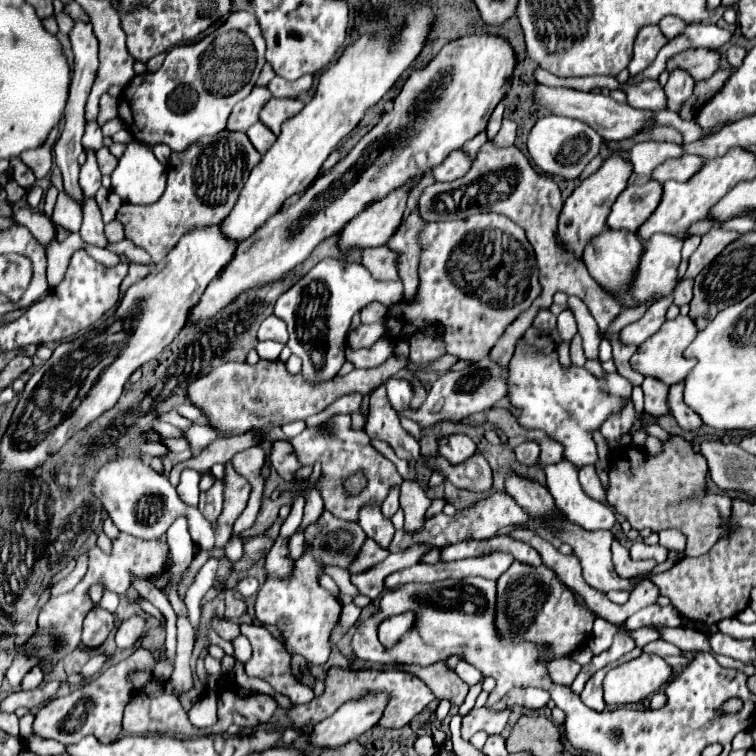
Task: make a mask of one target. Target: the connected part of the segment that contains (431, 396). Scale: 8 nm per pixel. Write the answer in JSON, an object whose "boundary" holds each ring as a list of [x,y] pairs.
{"boundary":[[[484,358],[484,364],[476,364],[476,368],[464,368],[460,372],[446,372],[432,384],[426,402],[416,412],[412,412],[412,408],[406,408],[406,410],[400,410],[398,416],[406,416],[414,420],[420,428],[428,428],[442,420],[458,422],[474,412],[486,412],[488,408],[492,408],[492,404],[504,398],[504,392],[508,388],[506,376],[508,376],[508,368],[504,370],[498,368],[490,358]]]}

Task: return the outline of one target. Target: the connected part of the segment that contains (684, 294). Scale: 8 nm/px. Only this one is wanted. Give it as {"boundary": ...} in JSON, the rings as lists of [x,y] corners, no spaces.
{"boundary":[[[692,278],[680,280],[680,284],[678,284],[676,292],[674,292],[674,304],[676,306],[684,306],[684,304],[688,304],[692,300],[692,284],[694,284]]]}

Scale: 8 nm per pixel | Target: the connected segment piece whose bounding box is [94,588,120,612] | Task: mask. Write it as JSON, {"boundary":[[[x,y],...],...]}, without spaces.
{"boundary":[[[104,588],[104,594],[102,594],[100,602],[98,602],[98,604],[94,604],[94,606],[96,606],[96,608],[100,608],[100,610],[114,612],[114,610],[116,610],[116,606],[118,606],[118,602],[120,602],[120,596],[118,596],[118,594],[114,594],[114,592],[110,592],[108,588]]]}

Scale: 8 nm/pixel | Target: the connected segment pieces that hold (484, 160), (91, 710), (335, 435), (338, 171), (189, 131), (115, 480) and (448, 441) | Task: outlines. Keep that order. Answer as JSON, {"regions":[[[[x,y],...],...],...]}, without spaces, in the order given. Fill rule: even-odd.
{"regions":[[[[486,142],[484,148],[480,150],[480,156],[476,158],[476,164],[472,164],[472,168],[466,172],[464,178],[454,180],[454,182],[444,182],[444,184],[436,184],[436,182],[434,182],[432,186],[424,188],[422,196],[418,198],[418,214],[420,214],[420,218],[426,220],[426,222],[442,220],[442,216],[436,214],[436,212],[432,210],[434,200],[436,200],[442,192],[452,192],[452,190],[456,190],[456,188],[470,186],[470,184],[480,182],[480,180],[484,180],[484,178],[486,178],[486,184],[488,184],[488,194],[490,194],[490,198],[484,200],[486,208],[482,208],[482,210],[504,214],[504,216],[508,216],[512,222],[516,222],[516,224],[526,232],[526,236],[528,236],[528,240],[530,240],[530,244],[532,244],[532,248],[534,248],[534,252],[536,252],[536,260],[538,260],[538,268],[540,268],[540,284],[542,284],[542,294],[534,300],[534,304],[532,304],[532,308],[530,308],[528,312],[520,314],[520,316],[504,330],[504,334],[500,336],[500,340],[494,344],[494,348],[490,351],[490,358],[502,367],[508,366],[508,360],[512,358],[512,352],[514,352],[516,338],[520,338],[520,336],[532,326],[532,320],[534,320],[534,316],[536,316],[536,312],[538,312],[540,308],[550,308],[550,306],[552,306],[552,296],[554,296],[556,292],[564,292],[564,294],[568,294],[568,296],[570,296],[570,294],[578,296],[578,298],[588,306],[588,310],[590,310],[590,314],[594,316],[594,320],[598,322],[600,334],[608,334],[608,326],[610,326],[612,320],[622,312],[622,308],[616,304],[616,300],[612,300],[610,296],[604,296],[604,290],[600,288],[600,284],[598,284],[596,280],[592,280],[592,276],[590,276],[588,270],[584,268],[584,262],[578,260],[578,258],[574,256],[574,252],[558,238],[558,230],[556,230],[556,228],[558,228],[558,216],[560,216],[560,210],[562,210],[562,204],[564,204],[564,202],[562,202],[562,196],[560,196],[560,190],[558,190],[556,182],[554,182],[550,176],[542,176],[540,172],[536,172],[536,170],[532,168],[530,160],[528,160],[516,146],[500,148],[500,146],[496,146],[494,142]]],[[[138,648],[128,658],[120,660],[116,666],[110,666],[108,672],[104,672],[96,682],[84,684],[78,690],[70,692],[68,696],[54,698],[48,704],[44,704],[34,720],[34,734],[42,738],[56,740],[64,746],[78,744],[84,736],[94,734],[102,744],[110,744],[118,738],[122,730],[122,710],[128,704],[128,696],[132,692],[132,686],[126,678],[132,670],[152,670],[156,666],[156,660],[150,656],[148,650]]],[[[340,414],[340,416],[332,416],[330,428],[328,428],[328,436],[320,434],[318,428],[308,428],[304,430],[304,434],[300,434],[300,438],[292,438],[292,446],[296,450],[296,454],[300,456],[300,462],[304,466],[314,466],[316,462],[322,464],[322,480],[318,484],[320,494],[324,496],[324,506],[328,512],[332,512],[336,518],[340,520],[348,520],[348,522],[358,522],[358,514],[362,508],[366,508],[368,504],[382,504],[384,498],[388,496],[390,488],[400,486],[402,478],[396,472],[394,464],[390,460],[386,460],[382,454],[378,454],[372,446],[370,446],[370,438],[364,430],[354,430],[350,424],[350,416]],[[362,472],[368,480],[368,486],[358,494],[358,496],[346,496],[346,492],[342,490],[342,480],[348,478],[350,474]]],[[[464,36],[448,42],[428,66],[410,74],[394,100],[394,108],[382,116],[344,160],[318,176],[306,192],[290,196],[264,226],[240,242],[230,264],[206,288],[190,320],[214,316],[244,288],[280,280],[280,276],[302,264],[324,238],[342,230],[346,222],[370,206],[374,198],[382,200],[412,176],[424,176],[442,164],[450,152],[484,132],[492,110],[506,96],[514,66],[514,48],[502,36]]],[[[232,12],[230,18],[220,28],[216,28],[200,42],[172,48],[166,54],[162,68],[156,70],[154,74],[144,72],[140,76],[134,76],[124,86],[122,96],[118,100],[118,118],[132,132],[134,140],[146,144],[150,150],[156,144],[166,144],[170,146],[172,152],[184,152],[190,144],[194,144],[202,136],[214,136],[224,130],[232,106],[240,102],[244,96],[248,96],[250,90],[254,88],[256,78],[266,62],[264,52],[266,44],[256,16],[252,12]]],[[[114,458],[106,462],[92,478],[92,496],[102,502],[104,510],[120,532],[142,540],[162,538],[170,524],[184,516],[188,508],[168,478],[152,470],[150,464],[140,458]]],[[[454,434],[440,440],[440,454],[454,466],[468,460],[474,452],[476,452],[476,444],[464,434]]]]}

